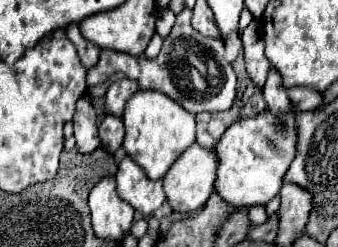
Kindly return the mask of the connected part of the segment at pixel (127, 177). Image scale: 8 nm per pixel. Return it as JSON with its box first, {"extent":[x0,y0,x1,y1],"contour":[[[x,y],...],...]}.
{"extent":[115,157,165,215],"contour":[[[131,157],[121,159],[115,181],[117,195],[143,215],[153,215],[165,203],[163,181],[151,181]]]}

